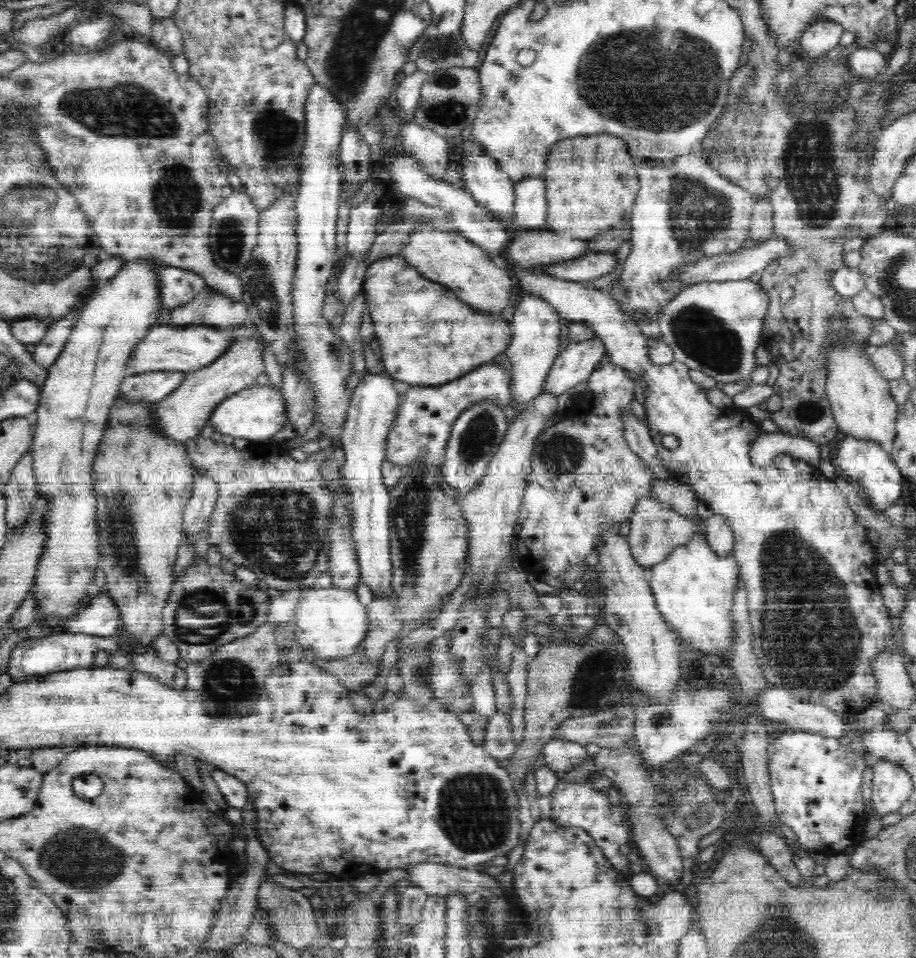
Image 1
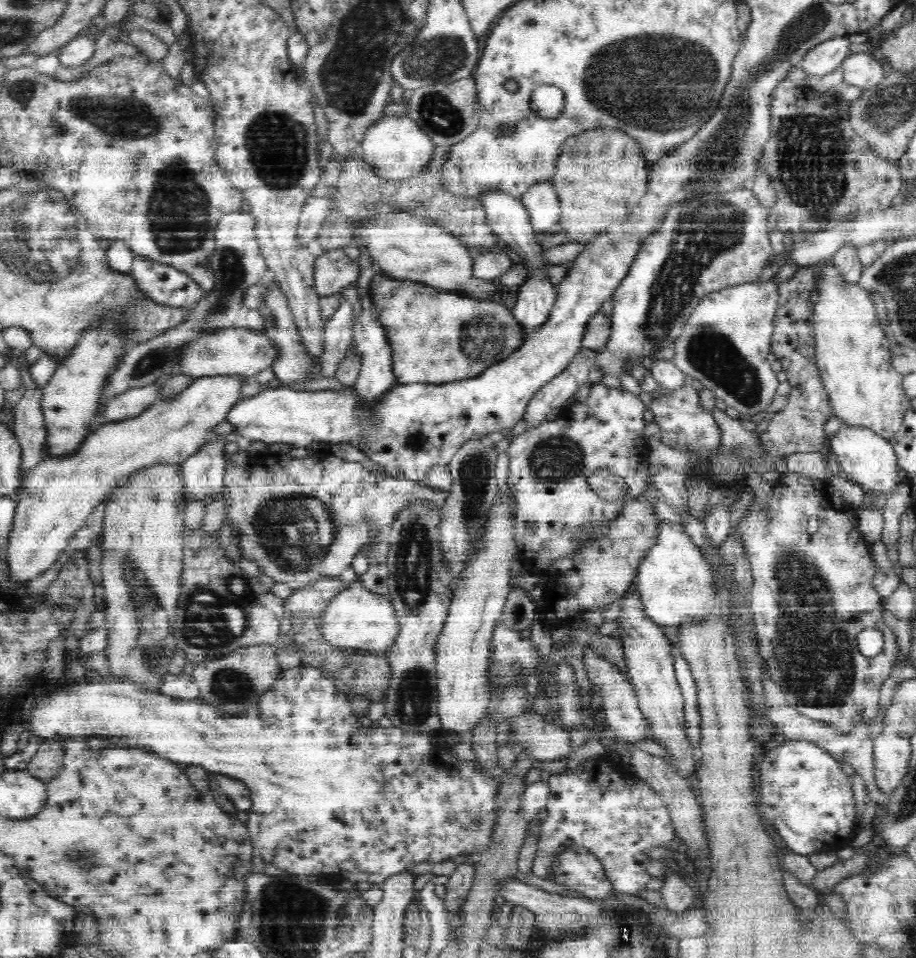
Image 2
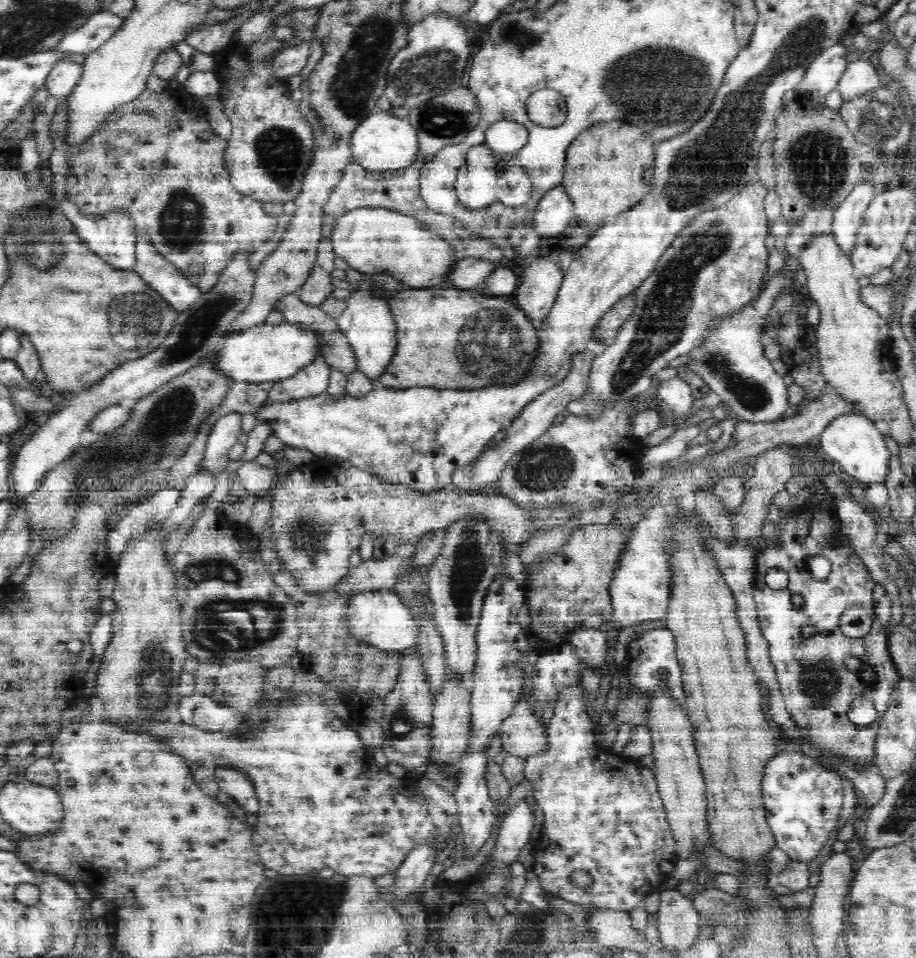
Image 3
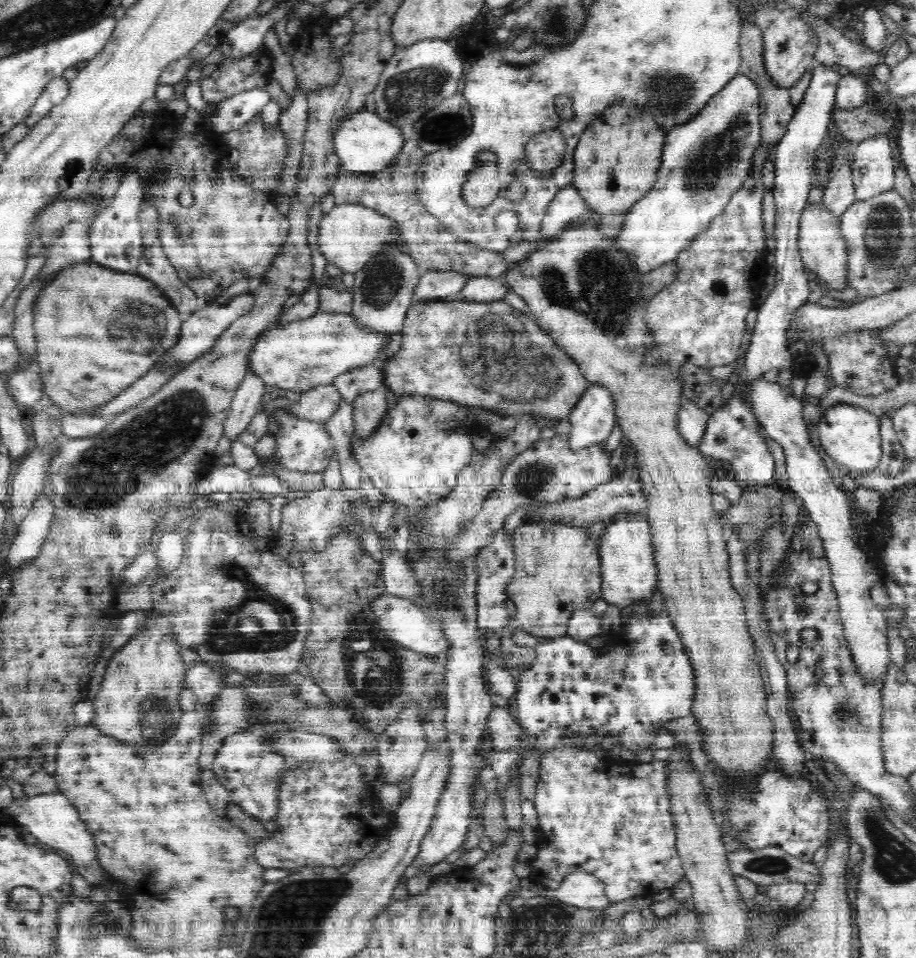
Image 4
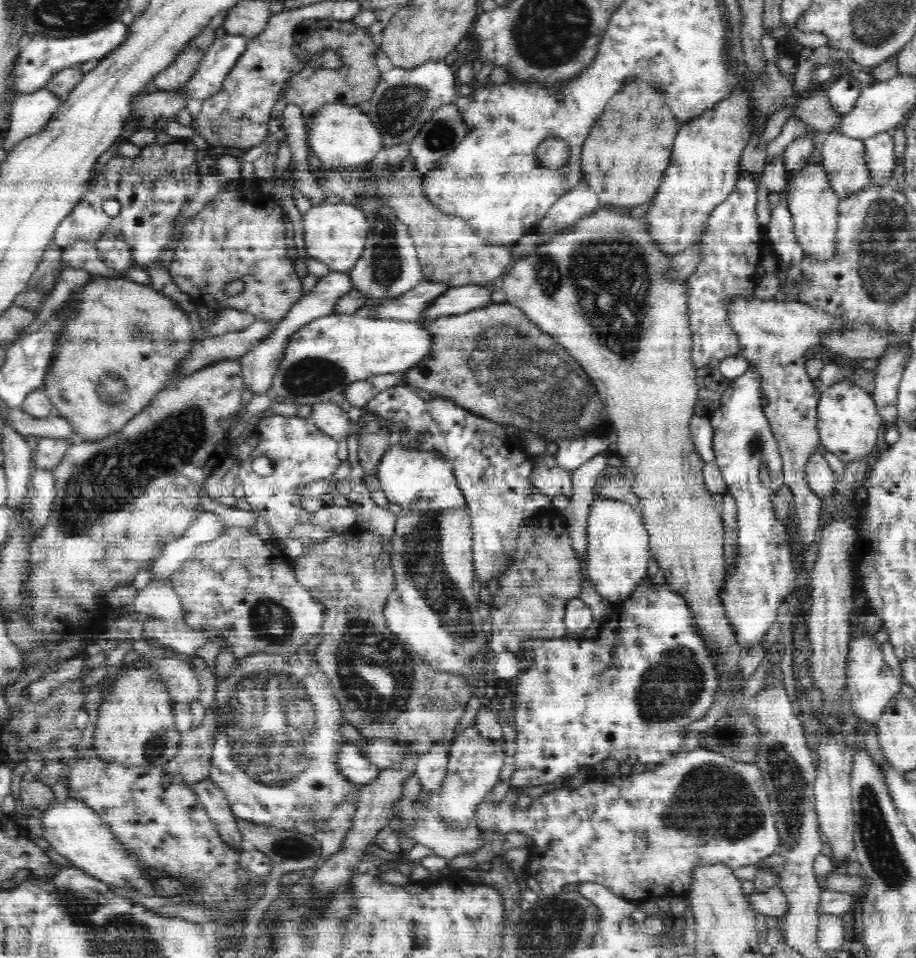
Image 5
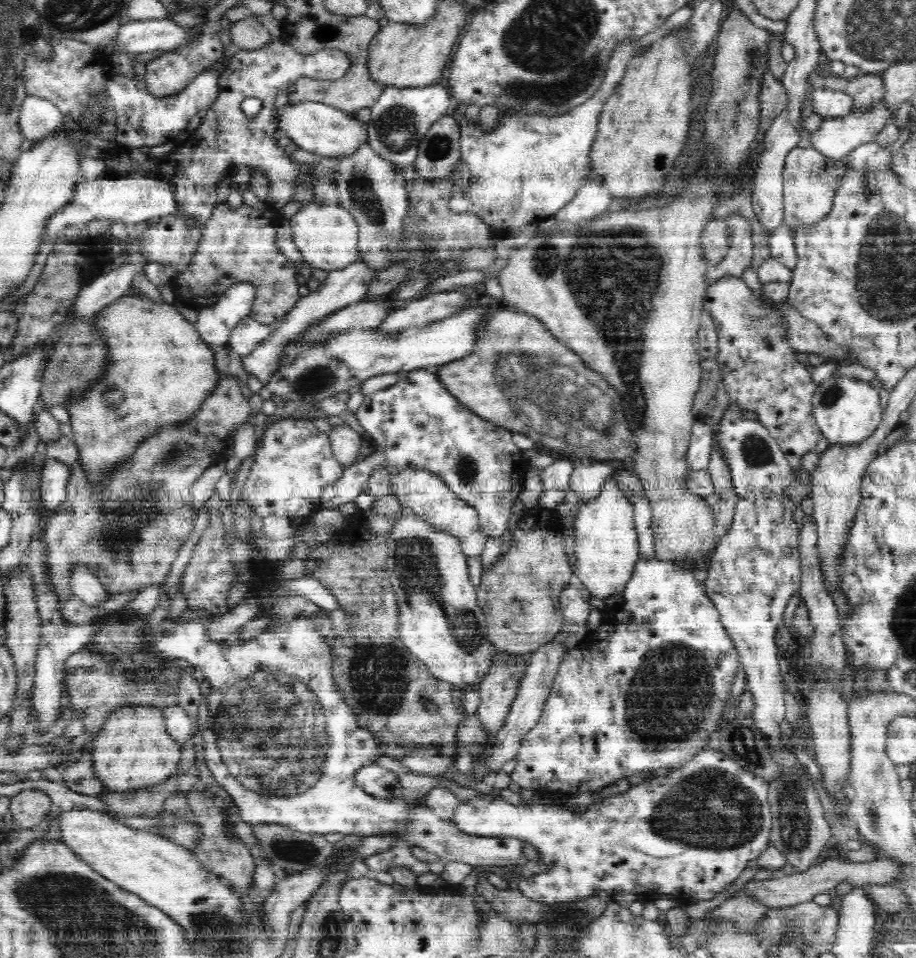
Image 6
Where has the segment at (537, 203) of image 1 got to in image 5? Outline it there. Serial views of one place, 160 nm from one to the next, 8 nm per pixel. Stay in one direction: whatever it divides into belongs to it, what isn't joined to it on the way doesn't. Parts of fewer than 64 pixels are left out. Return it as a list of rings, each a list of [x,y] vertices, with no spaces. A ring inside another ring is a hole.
[[[581,182],[572,190],[563,194],[540,221],[539,234],[556,234],[574,222],[578,222],[598,210],[604,208],[598,197],[588,184]]]

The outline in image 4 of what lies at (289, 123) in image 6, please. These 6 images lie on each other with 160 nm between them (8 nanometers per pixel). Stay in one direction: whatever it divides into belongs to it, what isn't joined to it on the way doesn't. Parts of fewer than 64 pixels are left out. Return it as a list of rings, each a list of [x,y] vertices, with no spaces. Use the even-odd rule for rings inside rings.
[[[362,111],[348,118],[338,130],[334,138],[336,153],[340,155],[341,168],[346,172],[374,173],[384,170],[392,164],[400,154],[405,140],[401,128],[392,126],[389,120],[372,112]]]

